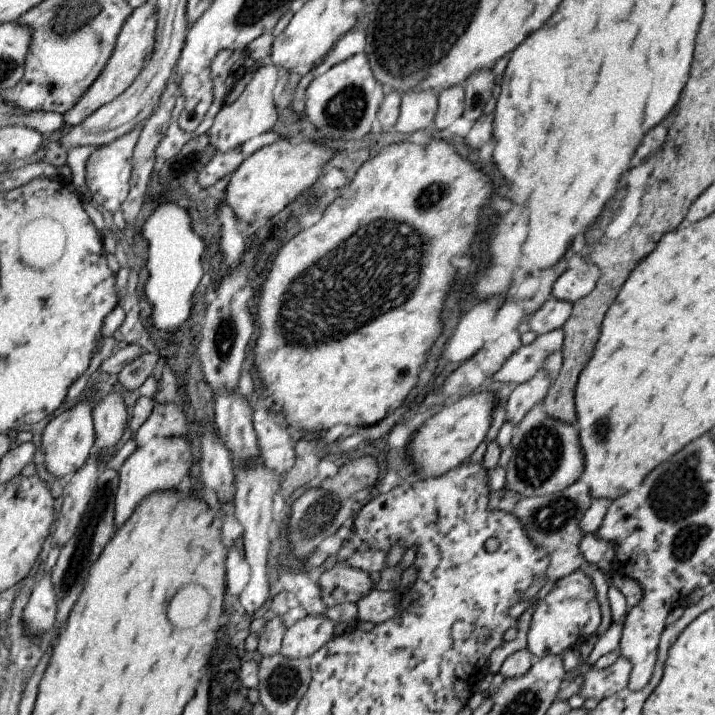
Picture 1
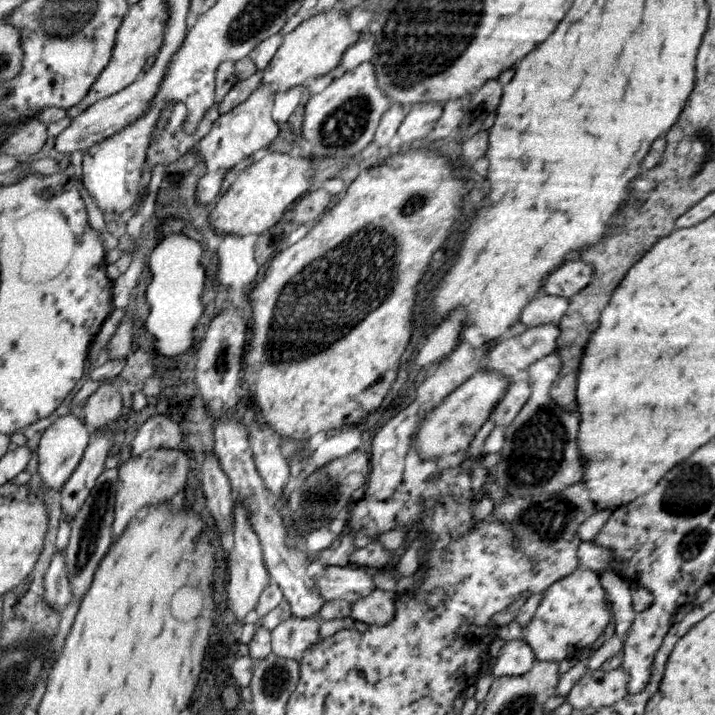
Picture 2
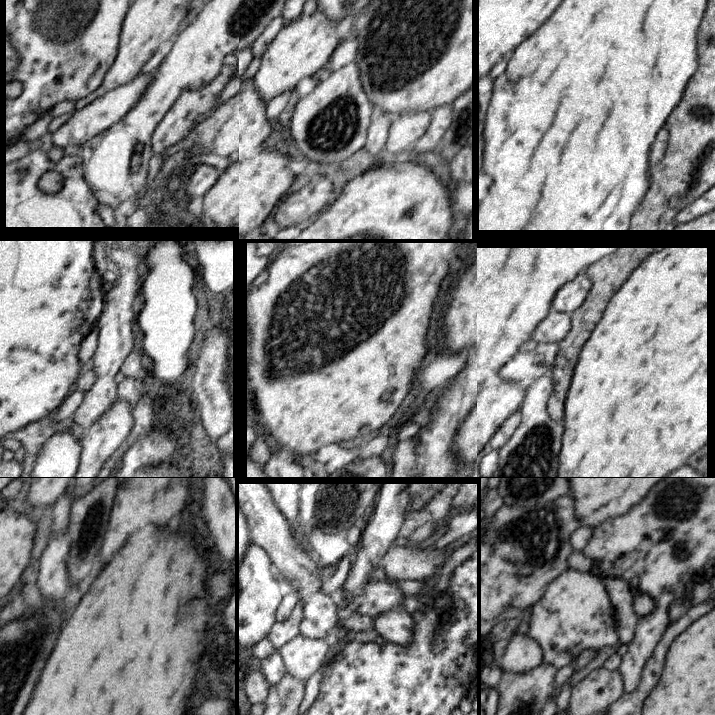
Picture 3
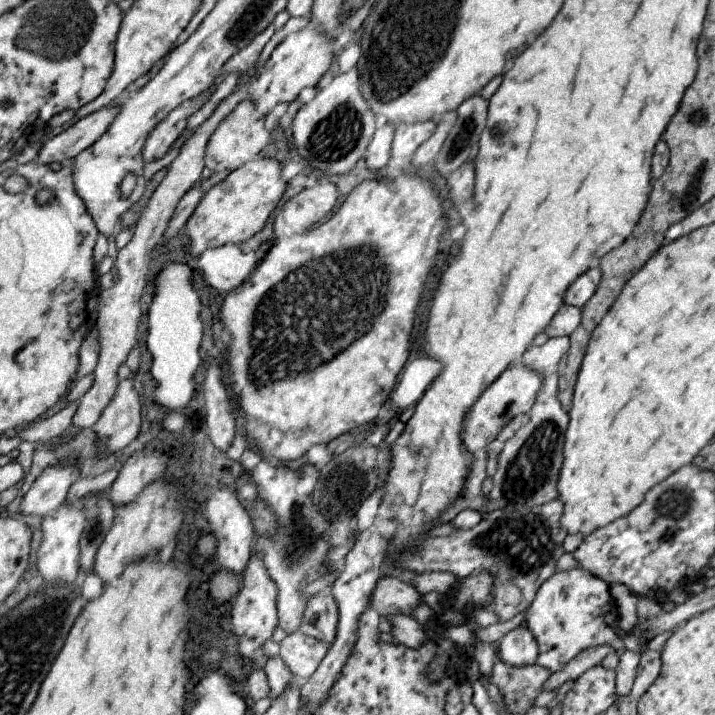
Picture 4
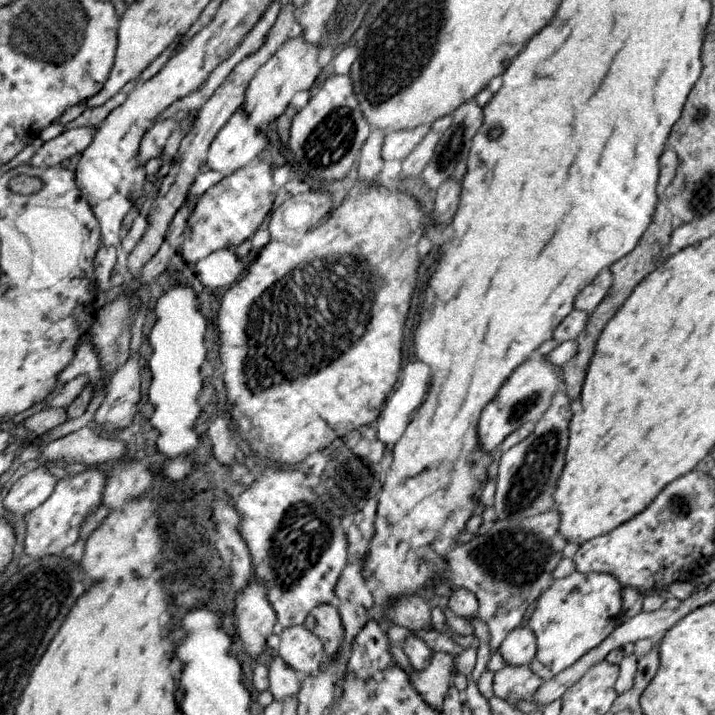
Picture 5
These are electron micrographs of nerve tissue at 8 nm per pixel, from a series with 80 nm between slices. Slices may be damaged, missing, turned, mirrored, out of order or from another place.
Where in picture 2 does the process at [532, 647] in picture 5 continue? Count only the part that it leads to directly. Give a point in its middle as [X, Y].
[516, 657]

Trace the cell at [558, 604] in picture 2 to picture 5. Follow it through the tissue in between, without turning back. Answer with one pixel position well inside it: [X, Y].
[576, 613]

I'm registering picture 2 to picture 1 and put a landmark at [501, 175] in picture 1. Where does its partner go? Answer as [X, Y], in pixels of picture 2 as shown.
[497, 175]

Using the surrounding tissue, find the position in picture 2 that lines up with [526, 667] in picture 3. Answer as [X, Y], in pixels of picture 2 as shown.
[522, 667]

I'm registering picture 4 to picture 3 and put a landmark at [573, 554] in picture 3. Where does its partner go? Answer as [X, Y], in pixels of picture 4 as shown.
[570, 553]

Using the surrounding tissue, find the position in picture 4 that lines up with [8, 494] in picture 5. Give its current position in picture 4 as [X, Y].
[16, 506]

